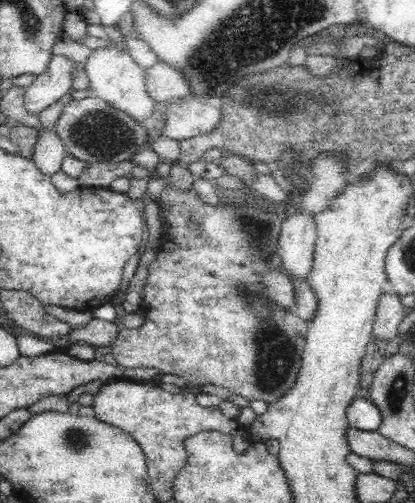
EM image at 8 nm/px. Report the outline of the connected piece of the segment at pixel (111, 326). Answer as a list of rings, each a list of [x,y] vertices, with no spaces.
[[[93,316],[91,322],[80,329],[73,329],[67,334],[67,342],[76,344],[79,340],[89,342],[91,345],[99,346],[101,349],[108,349],[121,332],[119,326],[114,322],[103,321]]]

